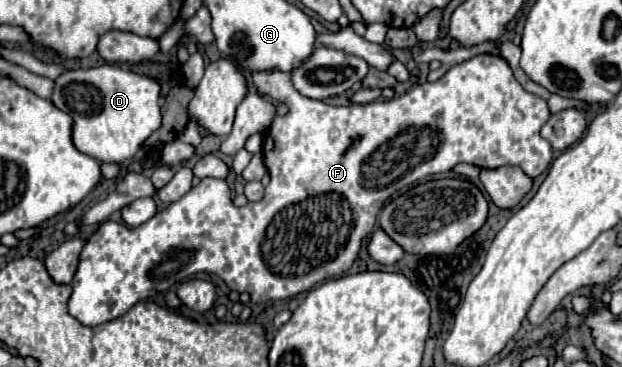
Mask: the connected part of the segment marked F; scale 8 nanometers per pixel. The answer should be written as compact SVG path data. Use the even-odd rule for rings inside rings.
M480 54L480 56L474 56L462 64L456 64L452 66L440 80L436 80L434 84L426 82L426 84L418 84L414 86L408 94L402 94L402 96L394 96L390 100L374 100L370 104L352 104L352 106L332 106L332 104L326 104L322 100L312 100L312 98L306 98L302 94L296 92L296 88L292 86L290 78L286 74L252 74L252 80L256 84L256 90L258 92L264 92L266 96L270 96L272 100L276 102L282 102L288 106L288 114L280 116L276 114L264 134L264 164L272 176L270 184L266 186L266 192L264 192L264 198L258 200L258 202L248 202L246 206L242 208L236 208L230 200L230 190L226 186L224 180L218 180L218 178L204 178L198 186L194 186L188 194L184 194L178 202L172 202L168 208L164 208L162 212L158 212L154 218L150 218L150 222L138 226L138 228L128 228L124 224L118 224L118 222L104 222L100 224L100 228L90 236L90 240L86 242L82 254L80 254L80 264L78 264L78 270L76 270L76 276L72 280L72 286L74 286L74 292L70 296L70 302L68 302L68 308L70 308L70 314L82 322L84 326L98 326L98 324L104 324L104 322L110 322L114 318L120 318L122 314L126 314L136 302L140 300L146 300L150 296L154 296L156 292L164 292L168 290L174 282L182 282L186 278L190 278L192 274L218 274L226 286L230 290L238 290L238 292L248 292L252 302L254 304L262 304L262 302L268 302L268 300L286 300L286 298L292 298L300 292L306 292L310 288L314 288L316 284L328 280L328 278L334 278L334 276L342 276L350 270L350 266L354 264L360 248L362 248L362 240L372 234L372 228L376 224L376 216L380 212L380 208L384 206L384 202L396 194L400 188L420 180L420 178L426 178L430 174L442 174L442 172L450 172L456 164L460 162L466 162L466 164L474 164L478 168L500 168L500 166L506 166L506 164L512 164L512 166L520 166L530 178L536 178L540 176L552 162L554 158L554 152L550 148L550 144L540 136L540 128L546 124L546 120L550 118L550 110L548 110L548 104L544 98L536 96L536 94L530 94L526 92L518 82L516 78L512 76L512 70L508 66L508 62L502 58L502 56L496 56L496 54Z

